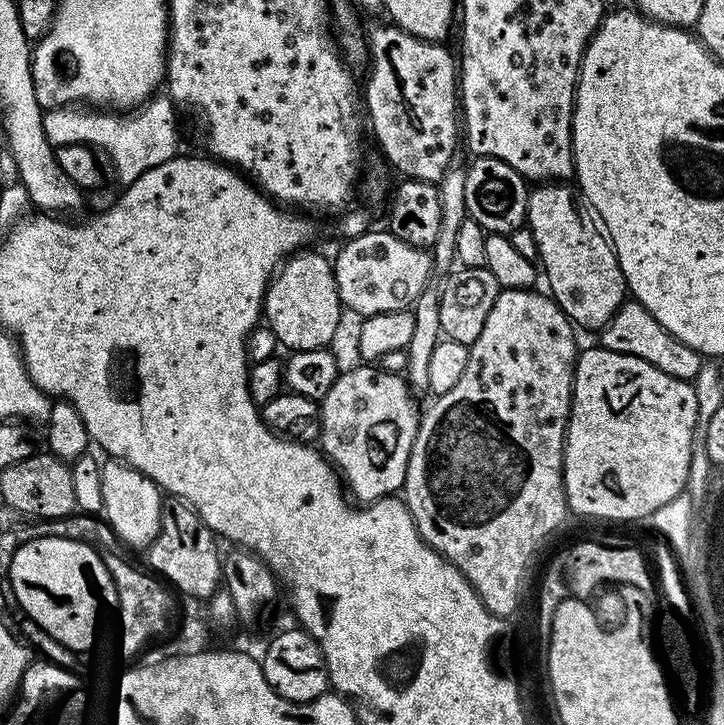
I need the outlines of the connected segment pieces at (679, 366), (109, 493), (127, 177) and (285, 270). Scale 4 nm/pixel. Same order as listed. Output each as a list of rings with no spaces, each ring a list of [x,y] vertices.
[[[628,298],[624,305],[610,318],[606,327],[599,329],[599,347],[606,350],[614,350],[614,354],[630,354],[634,358],[642,358],[642,362],[650,362],[650,366],[658,366],[658,370],[670,374],[670,378],[682,378],[683,380],[695,381],[698,370],[706,363],[705,357],[699,352],[686,346],[686,342],[678,342],[646,306],[642,306],[638,301]]]
[[[105,459],[102,464],[102,502],[103,519],[112,527],[112,535],[117,541],[121,540],[132,548],[147,550],[154,538],[158,538],[165,501],[159,486],[146,478],[146,474],[134,470],[121,460]]]
[[[164,94],[153,95],[147,104],[127,114],[117,114],[112,110],[85,110],[80,106],[52,106],[44,113],[44,129],[46,138],[54,146],[87,144],[92,150],[104,148],[121,185],[127,186],[146,174],[146,170],[177,155],[175,110],[173,101]]]
[[[301,250],[288,257],[283,264],[280,265],[278,271],[273,275],[272,281],[268,284],[268,289],[264,295],[264,306],[262,309],[263,319],[266,321],[269,328],[274,330],[274,334],[280,339],[281,345],[292,352],[301,352],[302,350],[318,350],[319,348],[327,348],[331,342],[332,337],[334,337],[334,330],[337,329],[338,320],[340,316],[340,311],[342,305],[340,302],[340,295],[338,294],[338,282],[336,281],[336,269],[334,267],[333,261],[328,260],[324,256],[319,256],[318,253],[312,252],[313,250]]]

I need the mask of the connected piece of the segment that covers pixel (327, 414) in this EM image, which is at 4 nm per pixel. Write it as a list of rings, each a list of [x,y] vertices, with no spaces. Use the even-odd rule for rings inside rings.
[[[359,366],[349,372],[341,372],[330,388],[330,394],[320,401],[319,447],[338,469],[347,491],[357,501],[383,500],[403,489],[410,450],[420,429],[422,415],[422,408],[416,405],[415,399],[417,397],[410,391],[403,375],[376,366]]]

